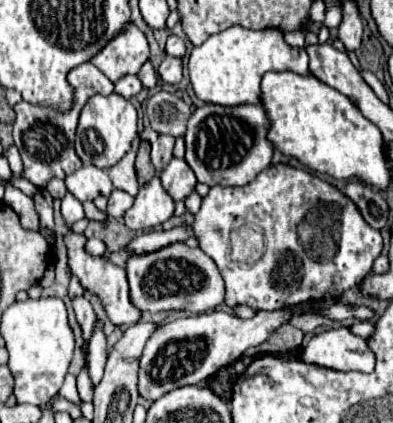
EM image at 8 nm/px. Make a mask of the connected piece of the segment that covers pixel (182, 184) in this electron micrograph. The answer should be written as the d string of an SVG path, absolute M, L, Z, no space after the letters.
M173 157L165 172L161 174L161 182L167 194L175 202L179 202L179 200L187 200L187 196L195 190L197 178L193 176L193 170L185 164L185 160Z

